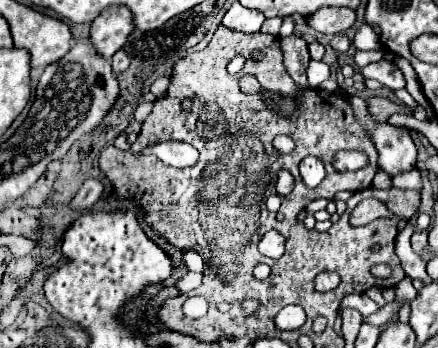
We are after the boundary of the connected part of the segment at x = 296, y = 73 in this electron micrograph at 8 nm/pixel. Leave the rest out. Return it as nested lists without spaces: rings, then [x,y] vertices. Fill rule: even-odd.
[[[282,37],[280,47],[284,51],[284,65],[294,81],[298,81],[302,87],[308,87],[306,81],[306,67],[310,61],[306,41],[302,37]]]

